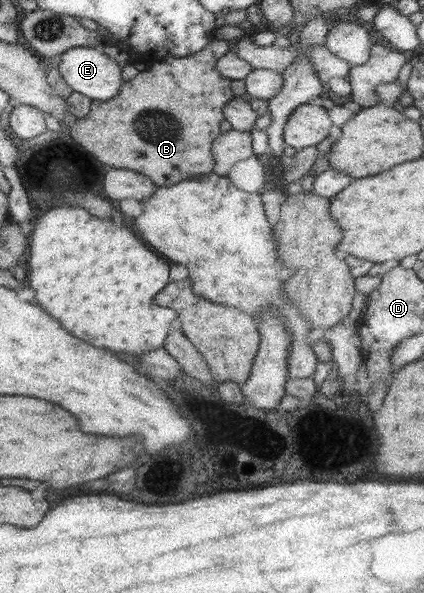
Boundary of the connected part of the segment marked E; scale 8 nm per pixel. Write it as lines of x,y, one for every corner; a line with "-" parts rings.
79,47
66,52
58,67
66,82
76,92
81,92
84,96
93,98
94,101
107,101
118,96
125,83
120,62
103,54
100,48

